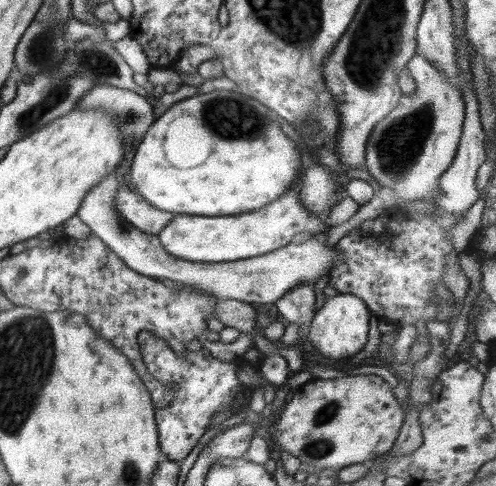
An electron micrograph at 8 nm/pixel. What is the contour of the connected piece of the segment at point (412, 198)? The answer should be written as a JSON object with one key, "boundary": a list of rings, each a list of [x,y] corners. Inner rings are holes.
{"boundary":[[[416,52],[407,67],[416,89],[412,94],[402,94],[398,105],[370,132],[364,160],[369,176],[381,187],[390,188],[400,206],[441,194],[439,180],[456,157],[465,117],[461,92],[430,60]]]}

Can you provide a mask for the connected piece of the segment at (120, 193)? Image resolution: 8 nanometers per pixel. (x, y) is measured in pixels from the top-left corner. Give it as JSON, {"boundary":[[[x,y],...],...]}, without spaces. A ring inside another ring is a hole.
{"boundary":[[[129,182],[118,187],[114,197],[116,212],[132,226],[149,235],[157,235],[170,223],[171,212],[160,210],[136,191]]]}

